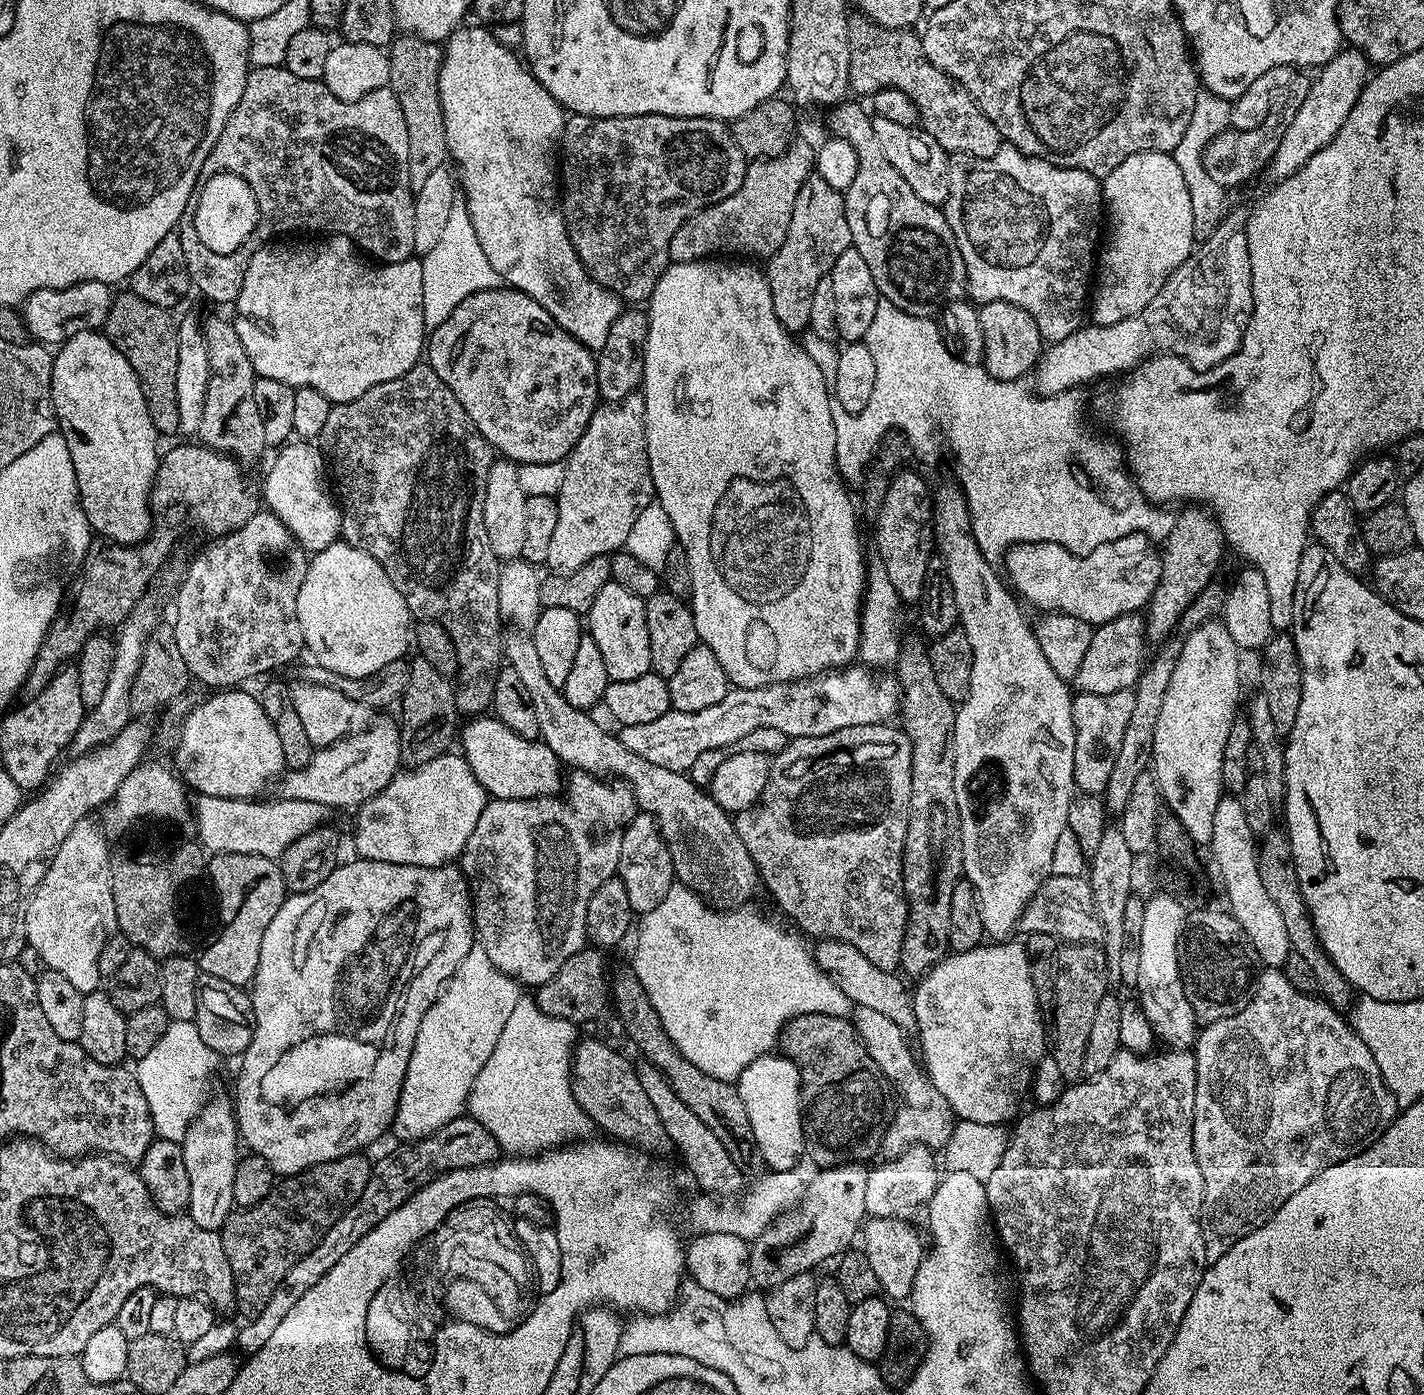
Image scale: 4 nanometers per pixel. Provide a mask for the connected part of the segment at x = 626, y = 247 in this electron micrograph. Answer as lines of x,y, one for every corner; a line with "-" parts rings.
572,114
564,121
564,135
560,137
558,144
562,149
562,207
570,242
578,258
584,263
589,276
598,281
603,288
609,288
624,302
640,302
636,300
644,302
651,297
658,278
666,271
670,263
668,259
670,238
674,238
678,226
682,226
682,222
686,222
691,216
710,207
711,204
717,204
733,196
738,186
742,186
742,178
749,165
742,150
738,150
738,142
734,142
731,127
725,121
712,120
709,116
667,116
666,114
577,116

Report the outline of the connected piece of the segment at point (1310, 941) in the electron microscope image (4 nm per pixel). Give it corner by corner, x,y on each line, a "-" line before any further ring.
1273,826
1263,833
1258,840
1256,861
1258,862
1258,874
1262,877
1262,886
1266,889
1266,894
1270,894
1270,898
1274,898
1274,902
1278,902
1278,910
1282,910
1282,918
1286,921
1286,934
1290,934
1290,942
1294,951
1303,954
1310,961
1310,966
1314,966
1319,995
1327,1000
1333,1008
1347,1009
1353,1003
1354,989
1347,978
1332,965
1332,959
1324,953
1324,948
1316,939
1314,922
1308,913
1308,901
1302,898
1298,874
1292,861
1287,831

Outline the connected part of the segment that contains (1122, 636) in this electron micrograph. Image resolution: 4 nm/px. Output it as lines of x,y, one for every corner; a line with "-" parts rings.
1132,613
1132,614
1126,614
1122,615
1120,617
1117,617
1115,619
1112,619
1108,621
1108,623
1104,623
1099,625
1095,630
1093,634
1093,638
1091,638
1090,646
1088,646
1088,651
1084,655
1084,660
1082,660
1082,664
1075,676
1074,684
1077,689
1080,692
1086,692
1090,694
1112,694
1112,693
1118,693
1118,692
1125,692
1129,691
1130,689
1133,689
1136,685
1136,680
1138,677
1140,677
1140,673
1143,672
1144,665
1146,662
1146,656
1144,660
1144,644
1146,645
1147,641
1147,623
1145,622
1145,619
1139,614
1139,613

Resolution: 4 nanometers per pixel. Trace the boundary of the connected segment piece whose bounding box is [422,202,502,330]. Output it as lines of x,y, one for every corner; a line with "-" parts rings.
457,202
450,209
450,218
446,222
439,241
434,250
423,253
422,256
422,314
424,327
431,330
438,327
462,299
460,284
472,284
473,289
499,288
502,281
500,275
490,266
486,253
482,251
482,242
478,242
478,234
474,234
474,222
470,222
468,205

